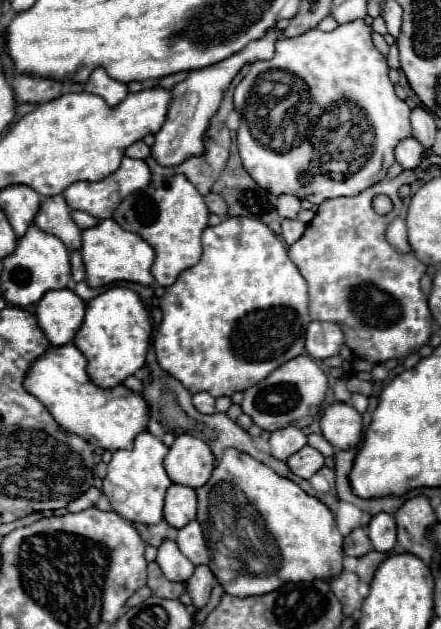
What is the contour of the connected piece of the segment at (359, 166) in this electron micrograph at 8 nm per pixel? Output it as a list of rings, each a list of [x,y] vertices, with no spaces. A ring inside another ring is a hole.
[[[354,20],[338,26],[332,32],[310,30],[296,38],[280,38],[272,60],[254,62],[246,78],[234,90],[236,110],[244,108],[248,92],[268,90],[274,96],[266,96],[262,108],[250,108],[246,104],[246,120],[240,120],[240,158],[246,172],[254,182],[270,194],[292,194],[296,198],[320,204],[322,200],[336,196],[356,196],[372,184],[384,180],[386,170],[394,164],[394,148],[400,140],[412,134],[410,108],[394,92],[394,84],[388,78],[386,58],[376,50],[372,42],[372,26],[366,20]],[[310,96],[310,108],[304,116],[304,98]]]

